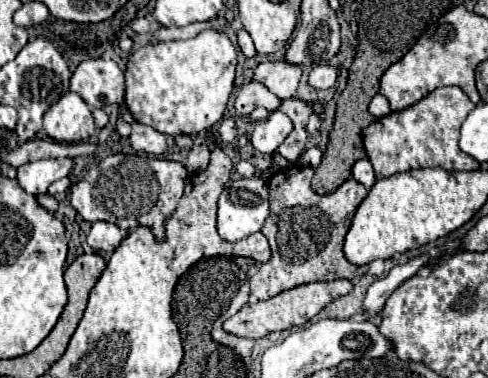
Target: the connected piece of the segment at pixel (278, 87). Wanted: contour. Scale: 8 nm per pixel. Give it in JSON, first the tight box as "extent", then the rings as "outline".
{"extent":[254,59,302,101],"outline":[[[286,59],[278,61],[264,61],[256,67],[254,79],[264,83],[276,97],[282,101],[294,97],[298,83],[302,79],[302,67],[290,65]]]}

